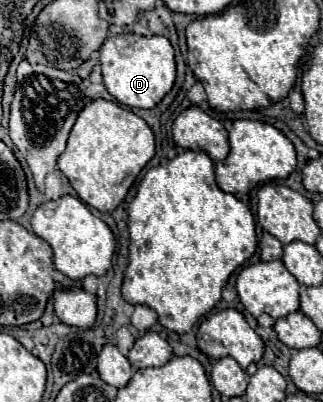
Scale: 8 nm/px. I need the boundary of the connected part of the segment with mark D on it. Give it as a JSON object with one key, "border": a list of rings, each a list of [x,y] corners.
{"border":[[[122,33],[108,37],[100,47],[102,77],[108,93],[122,105],[152,109],[172,89],[176,79],[174,49],[166,37],[142,37],[136,33]]]}

